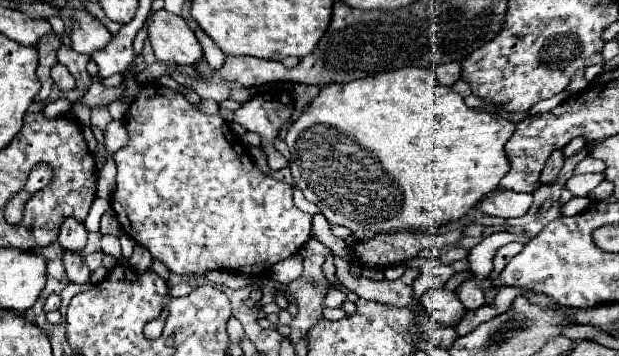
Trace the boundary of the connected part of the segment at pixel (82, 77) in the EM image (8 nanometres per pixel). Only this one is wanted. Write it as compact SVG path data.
M60 45L58 61L60 61L62 65L70 67L70 71L72 71L72 75L74 75L74 79L76 79L76 87L78 87L78 89L90 87L92 79L90 79L88 71L86 71L86 65L88 65L88 61L90 61L88 55L76 53L76 51L72 51L68 45Z

